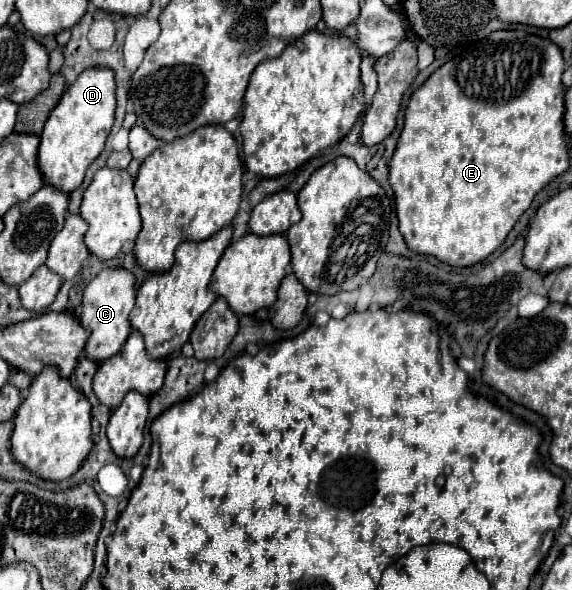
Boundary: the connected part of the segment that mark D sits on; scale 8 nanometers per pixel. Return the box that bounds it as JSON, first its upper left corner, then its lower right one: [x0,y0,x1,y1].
[38,67,116,193]

